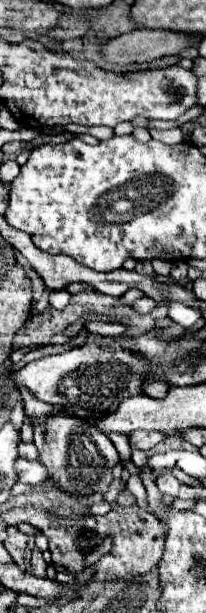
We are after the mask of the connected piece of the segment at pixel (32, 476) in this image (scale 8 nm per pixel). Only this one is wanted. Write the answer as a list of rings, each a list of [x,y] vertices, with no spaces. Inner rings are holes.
[[[21,460],[17,464],[17,476],[19,476],[19,482],[25,482],[25,484],[45,484],[49,480],[49,472],[45,466],[41,466],[39,460],[35,462]]]

